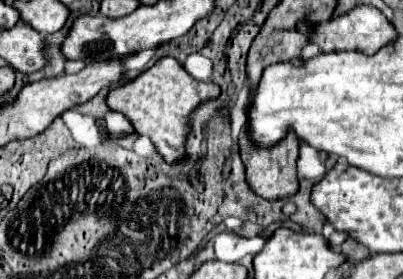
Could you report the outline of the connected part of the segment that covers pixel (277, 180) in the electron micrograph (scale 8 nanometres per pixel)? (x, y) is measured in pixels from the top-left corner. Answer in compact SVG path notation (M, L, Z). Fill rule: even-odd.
M246 133L240 135L240 157L246 167L246 181L252 185L252 191L264 199L276 201L276 199L286 199L298 193L300 183L296 175L296 161L298 161L298 137L294 133L288 133L284 141L274 145L272 149L258 149L250 143Z

